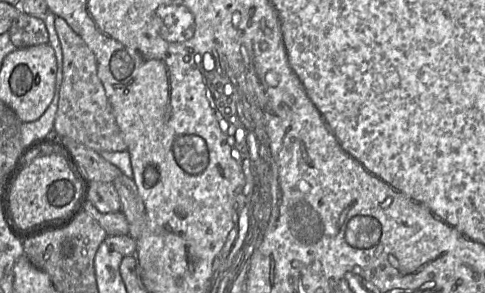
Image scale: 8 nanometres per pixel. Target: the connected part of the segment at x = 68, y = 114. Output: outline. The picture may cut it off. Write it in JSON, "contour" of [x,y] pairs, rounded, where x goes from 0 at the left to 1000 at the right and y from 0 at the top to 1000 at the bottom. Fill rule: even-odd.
{"contour":[[[115,55],[113,96],[130,167],[130,283],[113,403],[113,451],[130,468],[148,471],[200,519],[260,515],[262,491],[202,259],[202,212],[196,184],[134,65]]]}

